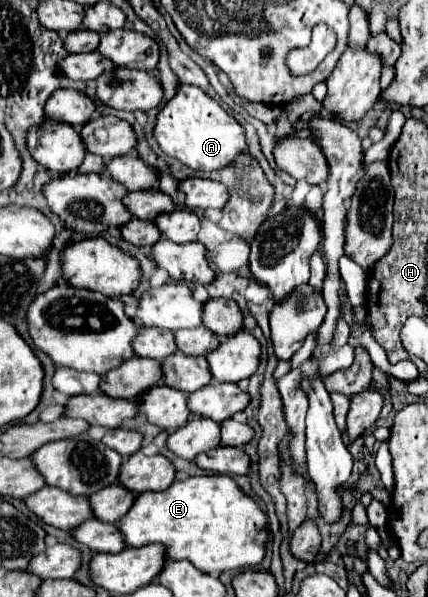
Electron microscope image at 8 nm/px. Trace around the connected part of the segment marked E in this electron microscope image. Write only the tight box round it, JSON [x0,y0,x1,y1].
[119,474,269,574]

